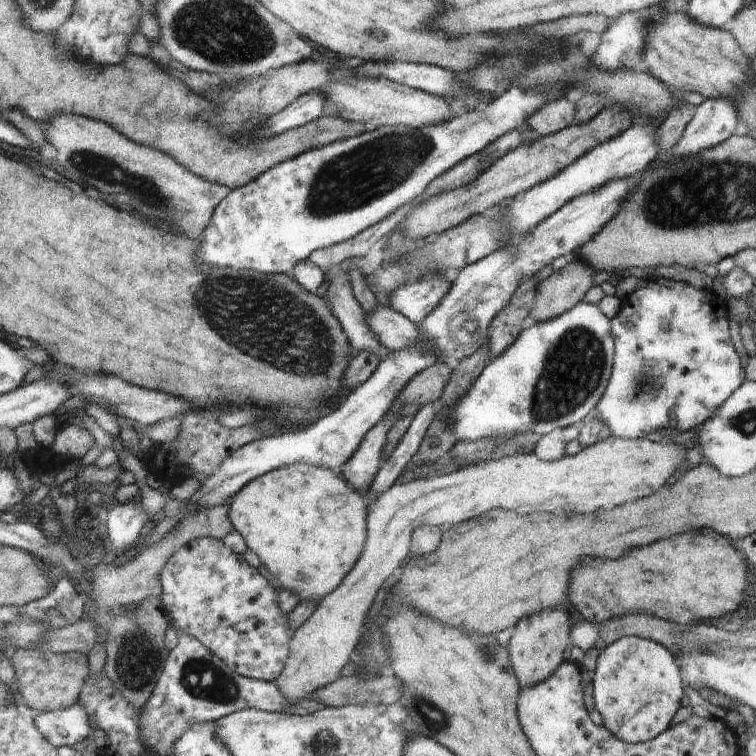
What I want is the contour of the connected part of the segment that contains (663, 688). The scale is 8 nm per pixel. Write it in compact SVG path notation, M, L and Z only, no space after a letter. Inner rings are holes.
M638 636L609 642L600 651L594 674L594 709L604 727L619 740L646 743L668 729L681 707L682 678L672 653L655 641Z

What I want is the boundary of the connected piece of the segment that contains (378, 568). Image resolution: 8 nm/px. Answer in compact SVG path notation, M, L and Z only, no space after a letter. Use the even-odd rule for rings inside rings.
M610 436L600 443L588 446L577 454L565 456L554 462L544 462L535 454L512 454L498 460L486 460L480 464L467 465L460 470L452 470L449 474L418 478L408 483L395 483L376 498L364 490L362 496L368 500L368 540L364 544L363 554L346 579L331 593L324 596L314 613L300 628L294 631L291 641L291 655L282 675L275 681L276 687L290 702L309 699L316 688L321 688L334 682L340 677L340 670L350 662L350 654L356 650L362 638L362 626L372 606L376 592L382 588L385 580L396 568L401 567L411 557L411 537L416 527L428 525L439 527L442 524L450 526L463 521L476 519L489 511L498 508L508 508L520 514L532 512L552 512L554 508L576 506L580 512L594 512L598 508L610 510L626 502L634 502L638 498L650 496L657 492L660 486L674 474L676 466L682 462L680 442L669 438L645 437L640 439L624 439Z

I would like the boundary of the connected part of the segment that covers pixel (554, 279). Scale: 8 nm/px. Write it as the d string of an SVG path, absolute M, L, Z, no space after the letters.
M574 259L537 286L536 306L532 308L531 324L552 320L572 310L595 285L596 272L583 261Z

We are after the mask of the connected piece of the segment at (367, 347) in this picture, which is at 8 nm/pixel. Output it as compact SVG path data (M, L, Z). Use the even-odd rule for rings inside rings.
M335 265L327 270L325 281L328 284L325 299L328 301L334 316L340 321L343 331L348 337L348 344L354 353L365 351L376 354L380 360L388 358L390 350L376 340L368 327L367 318L360 304L354 298L351 282L341 265Z

